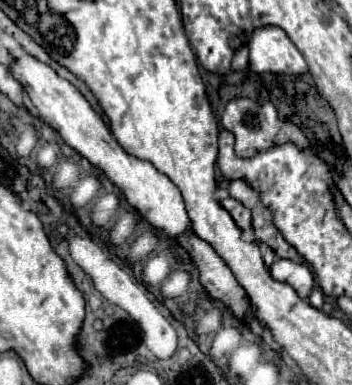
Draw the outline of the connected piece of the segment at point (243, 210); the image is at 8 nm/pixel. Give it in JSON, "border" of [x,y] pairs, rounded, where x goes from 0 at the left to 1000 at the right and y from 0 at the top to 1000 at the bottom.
{"border":[[[636,514],[625,530],[631,530],[636,545],[653,551],[653,561],[665,566],[665,577],[670,577],[670,587],[682,597],[710,597],[716,592],[716,556],[710,556],[710,545],[699,535],[688,535],[676,519]]]}

